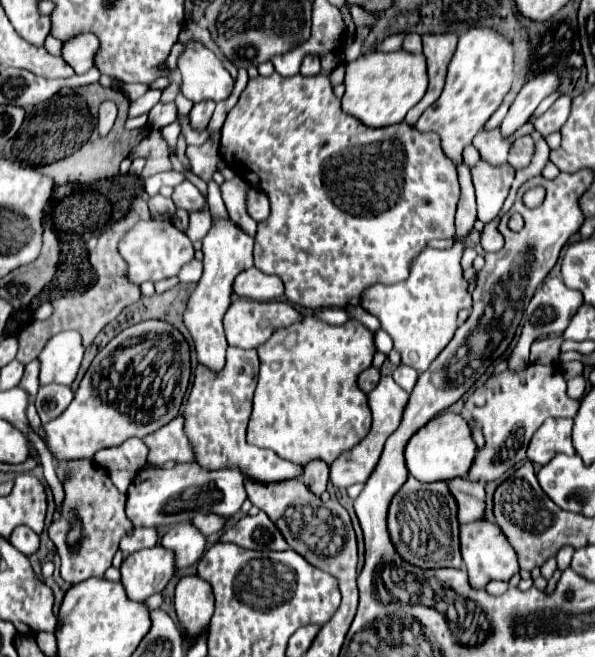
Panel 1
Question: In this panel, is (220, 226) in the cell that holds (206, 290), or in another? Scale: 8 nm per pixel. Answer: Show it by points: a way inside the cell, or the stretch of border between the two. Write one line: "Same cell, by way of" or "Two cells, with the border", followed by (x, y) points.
Same cell, by way of (215, 258)

